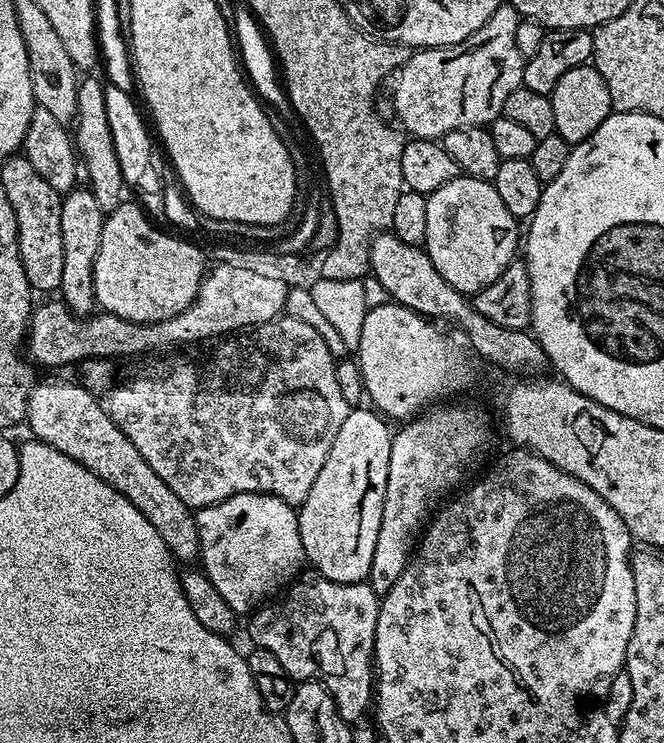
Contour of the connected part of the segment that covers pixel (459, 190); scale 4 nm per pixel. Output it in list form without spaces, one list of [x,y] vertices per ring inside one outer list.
[[[458,174],[446,186],[434,190],[426,200],[426,234],[423,247],[426,249],[430,262],[434,262],[434,270],[454,286],[454,290],[465,294],[481,292],[490,282],[506,270],[508,264],[513,263],[518,245],[522,240],[522,232],[516,229],[517,217],[506,210],[502,198],[498,198],[495,183],[490,180],[479,180],[473,176]]]

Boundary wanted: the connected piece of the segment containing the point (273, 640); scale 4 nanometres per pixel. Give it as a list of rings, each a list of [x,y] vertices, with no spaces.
[[[319,574],[313,577],[313,580],[297,579],[279,598],[251,613],[252,621],[248,624],[251,643],[262,650],[270,650],[293,681],[319,680],[334,698],[342,719],[356,726],[367,712],[369,715],[374,704],[374,653],[381,597],[367,582],[339,584]]]

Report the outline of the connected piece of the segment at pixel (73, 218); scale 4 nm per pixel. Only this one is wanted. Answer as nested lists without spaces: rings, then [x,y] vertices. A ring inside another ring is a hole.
[[[77,186],[61,199],[62,206],[62,282],[58,292],[77,316],[91,316],[97,311],[94,288],[94,264],[102,242],[102,226],[106,213],[98,206],[91,187]]]

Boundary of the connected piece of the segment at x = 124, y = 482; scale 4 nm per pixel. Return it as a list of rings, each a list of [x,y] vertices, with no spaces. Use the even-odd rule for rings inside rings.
[[[75,381],[38,382],[32,388],[27,402],[27,427],[30,426],[31,435],[35,439],[40,439],[44,444],[54,446],[60,453],[74,458],[130,499],[154,526],[154,530],[158,531],[179,563],[195,563],[200,554],[195,511],[186,506],[182,498],[174,494],[170,486],[150,469],[150,464],[110,419],[103,403],[97,400],[99,399],[95,393]]]

